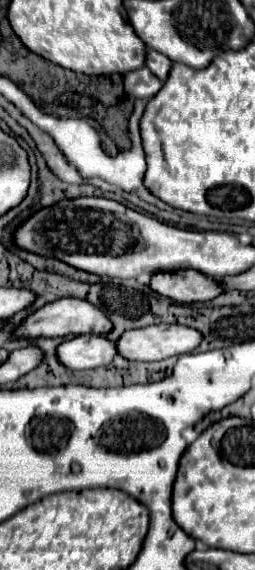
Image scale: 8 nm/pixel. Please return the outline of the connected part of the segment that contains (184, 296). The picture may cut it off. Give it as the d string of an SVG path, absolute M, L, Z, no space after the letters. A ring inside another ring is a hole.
M197 270L157 272L151 276L149 288L179 304L207 302L223 292L223 288L219 288L219 284L215 284L215 280L203 276Z

